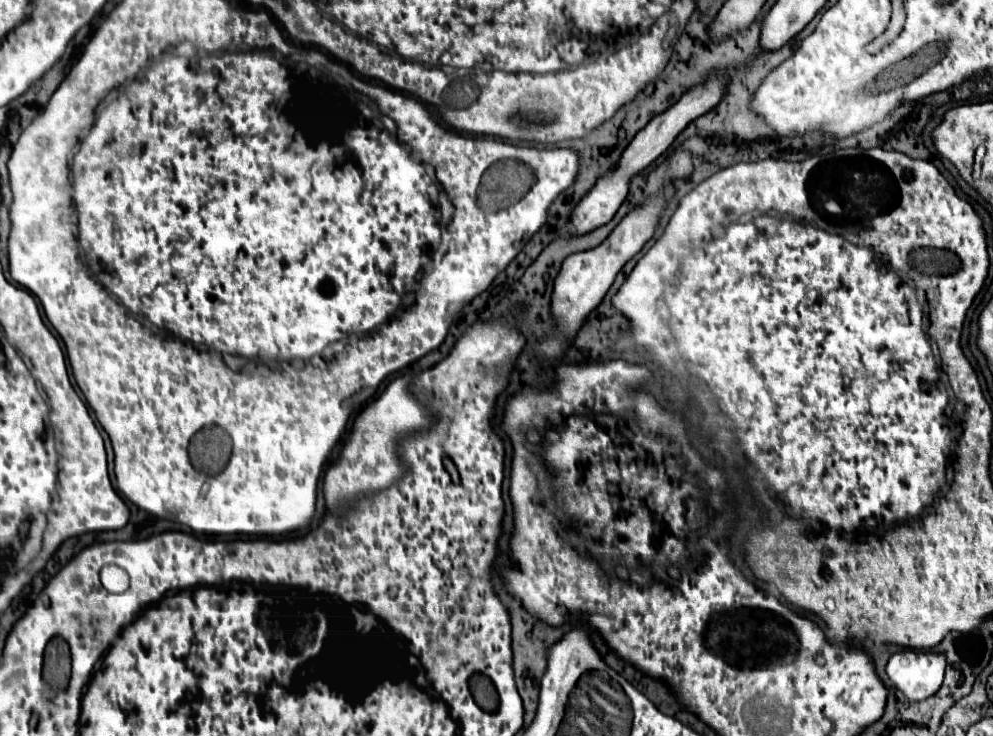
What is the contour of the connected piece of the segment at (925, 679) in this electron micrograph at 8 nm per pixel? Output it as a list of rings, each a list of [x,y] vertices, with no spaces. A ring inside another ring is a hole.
[[[903,650],[889,658],[887,676],[909,700],[921,702],[933,696],[943,684],[945,656],[931,652]]]

